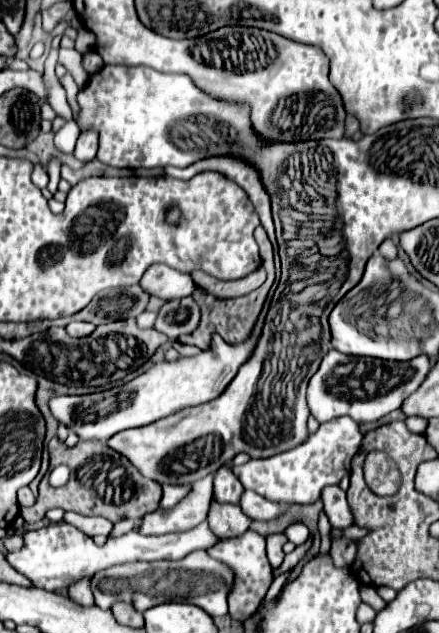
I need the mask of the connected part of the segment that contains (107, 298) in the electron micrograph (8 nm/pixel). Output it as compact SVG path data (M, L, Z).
M139 283L123 289L107 289L99 293L85 309L81 309L75 315L57 319L55 325L65 327L71 321L91 321L95 325L101 325L107 321L137 317L143 311L147 311L149 299L151 295L147 295L147 291Z

